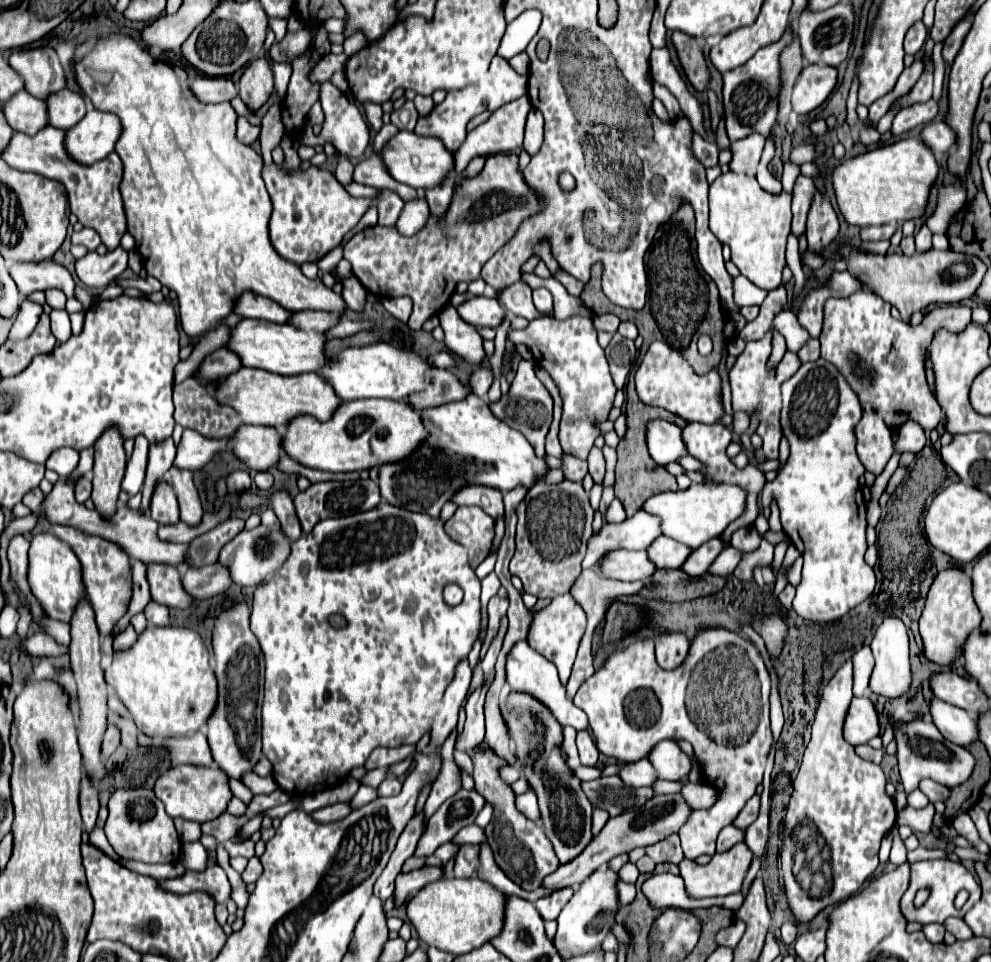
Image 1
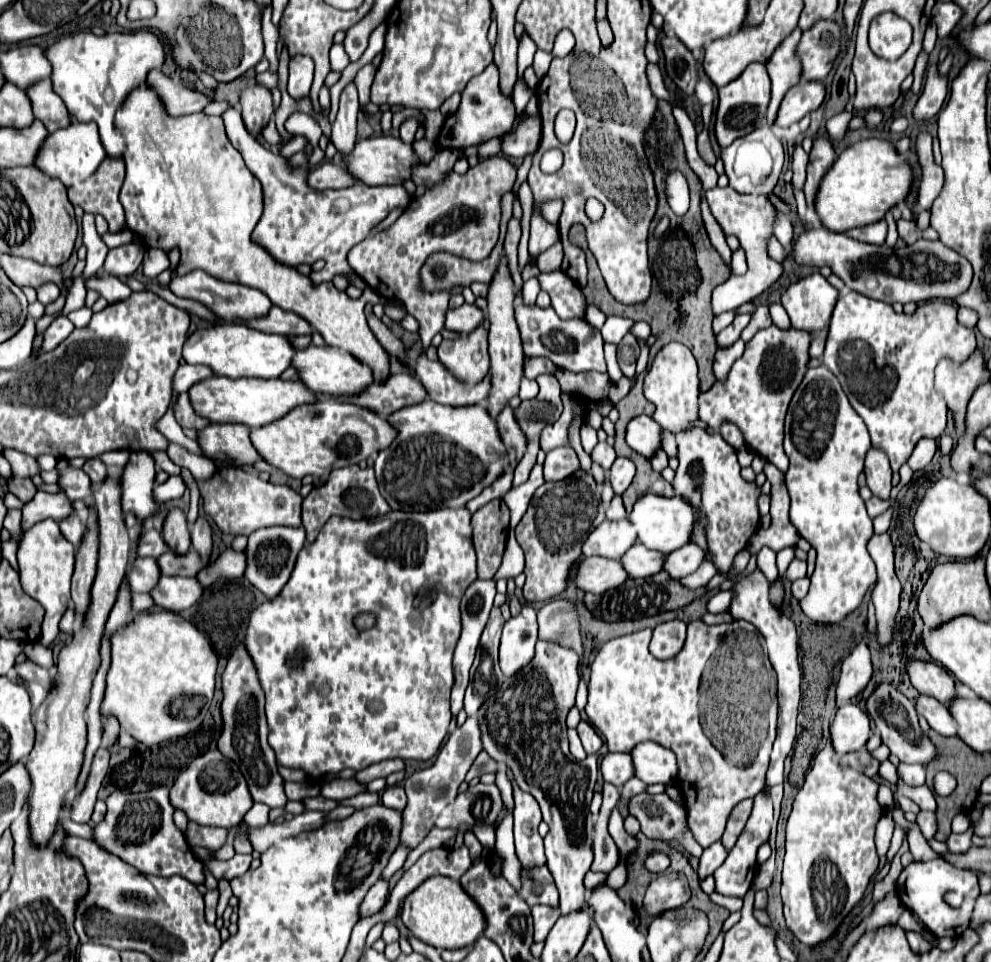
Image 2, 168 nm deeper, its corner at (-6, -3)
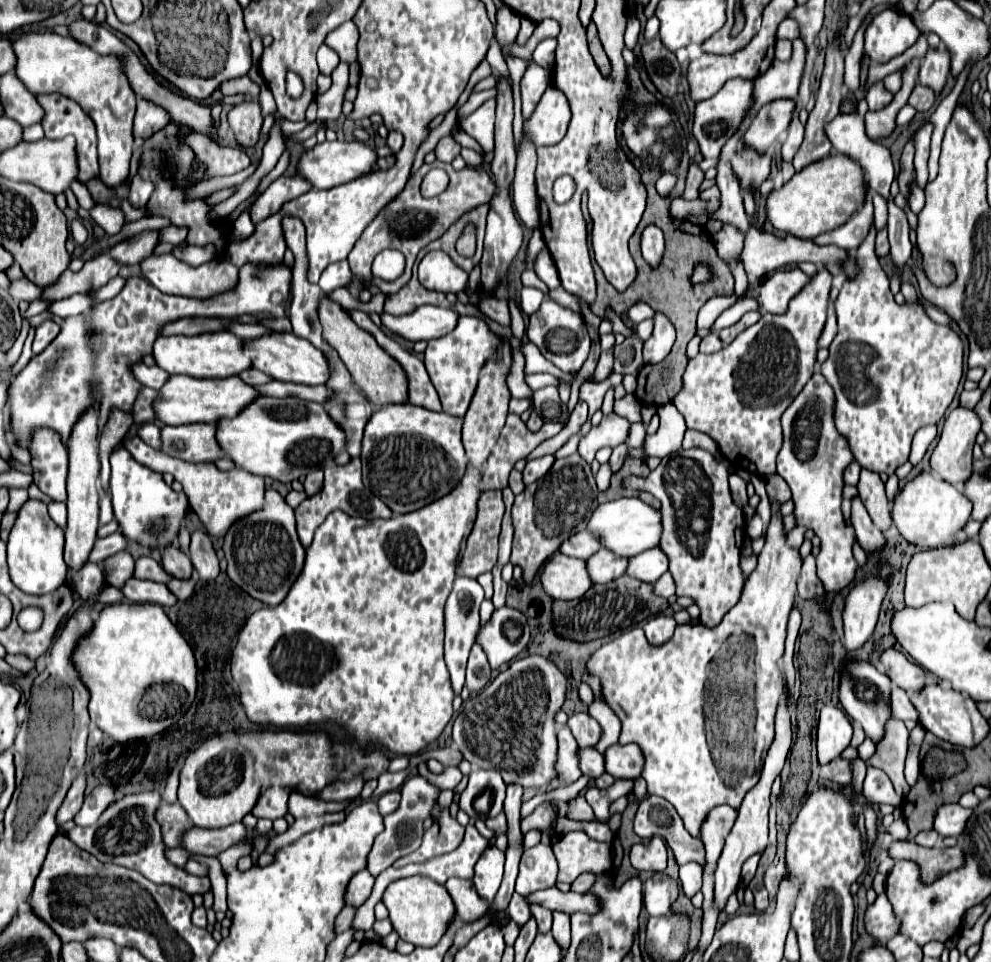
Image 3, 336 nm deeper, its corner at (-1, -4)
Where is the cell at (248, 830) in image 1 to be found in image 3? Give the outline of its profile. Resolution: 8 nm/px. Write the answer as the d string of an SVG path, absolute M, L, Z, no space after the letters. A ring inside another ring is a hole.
M293 791L293 793L289 795L289 813L291 813L295 819L297 819L297 817L307 817L307 815L335 813L335 811L343 811L343 809L347 809L347 807L349 807L347 801L331 803L331 801L307 797L307 795L297 793L297 791Z

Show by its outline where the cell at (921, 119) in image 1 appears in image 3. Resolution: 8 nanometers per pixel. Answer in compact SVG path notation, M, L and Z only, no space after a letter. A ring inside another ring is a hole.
M929 49L919 69L919 83L933 89L933 93L939 97L941 89L945 87L947 75L949 75L949 53L945 53L945 49L941 51Z

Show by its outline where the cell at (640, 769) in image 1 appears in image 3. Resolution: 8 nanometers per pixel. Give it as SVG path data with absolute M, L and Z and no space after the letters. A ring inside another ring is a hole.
M593 747L581 749L581 771L583 775L591 775L593 779L601 777L605 773L605 757Z

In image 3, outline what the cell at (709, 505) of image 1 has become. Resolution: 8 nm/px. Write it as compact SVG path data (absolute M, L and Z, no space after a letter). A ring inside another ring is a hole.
M617 499L611 503L603 503L595 509L593 517L589 519L589 529L599 533L603 545L617 555L635 557L647 549L659 547L661 541L661 509L655 509L641 499Z

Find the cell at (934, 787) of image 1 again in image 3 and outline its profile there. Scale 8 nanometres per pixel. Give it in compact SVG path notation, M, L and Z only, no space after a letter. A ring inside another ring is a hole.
M899 719L889 721L889 729L885 731L885 741L877 743L877 753L867 761L869 765L879 767L889 775L899 797L905 797L911 789L903 775L905 755L907 755L907 739L909 739L907 727Z

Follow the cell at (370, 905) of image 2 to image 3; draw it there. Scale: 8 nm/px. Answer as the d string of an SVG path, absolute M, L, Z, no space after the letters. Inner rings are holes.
M353 905L343 907L343 911L337 915L337 933L343 933L343 931L351 929L355 913L357 913L357 907L353 907Z

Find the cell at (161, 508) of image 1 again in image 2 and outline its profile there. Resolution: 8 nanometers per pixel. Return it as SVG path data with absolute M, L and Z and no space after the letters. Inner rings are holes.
M180 508L170 510L168 518L164 520L164 530L162 530L164 542L168 548L176 554L186 554L190 550L190 534L188 534L188 524L186 516Z

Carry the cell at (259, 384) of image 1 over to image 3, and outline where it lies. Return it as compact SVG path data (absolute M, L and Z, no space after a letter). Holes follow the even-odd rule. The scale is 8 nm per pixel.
M171 375L165 389L161 389L161 401L155 403L157 419L167 425L187 425L187 423L217 423L225 417L237 417L247 405L263 397L253 385L245 383L241 377L227 379L193 379Z

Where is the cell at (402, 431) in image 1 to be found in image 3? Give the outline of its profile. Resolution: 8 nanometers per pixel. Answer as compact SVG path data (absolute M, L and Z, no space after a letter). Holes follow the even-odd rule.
M261 397L261 401L245 409L241 417L219 421L217 441L237 467L281 483L291 483L305 477L309 471L323 469L323 461L335 459L335 455L347 447L345 431L329 417L325 407L297 397Z

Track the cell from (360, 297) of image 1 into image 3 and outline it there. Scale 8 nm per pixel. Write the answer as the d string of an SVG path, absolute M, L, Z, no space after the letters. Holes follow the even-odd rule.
M351 311L351 317L353 321L369 331L377 343L403 367L405 375L407 375L407 383L409 383L409 403L413 405L421 405L425 409L431 409L431 411L441 411L441 403L439 403L439 397L437 397L437 391L425 371L425 365L419 357L415 357L413 353L405 351L397 341L393 341L391 337L387 337L381 327L377 327L367 313L363 311Z

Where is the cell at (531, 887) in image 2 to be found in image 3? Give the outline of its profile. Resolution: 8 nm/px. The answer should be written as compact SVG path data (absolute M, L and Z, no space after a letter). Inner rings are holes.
M531 903L531 913L537 919L537 927L541 933L549 933L551 931L551 911L539 903Z

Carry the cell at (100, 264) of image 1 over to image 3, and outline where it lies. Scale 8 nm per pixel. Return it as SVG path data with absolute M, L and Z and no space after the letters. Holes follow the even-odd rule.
M157 231L153 233L141 233L129 241L117 243L109 255L121 263L121 265L139 265L141 261L145 261L145 257L149 257L153 253L153 247L157 245Z

